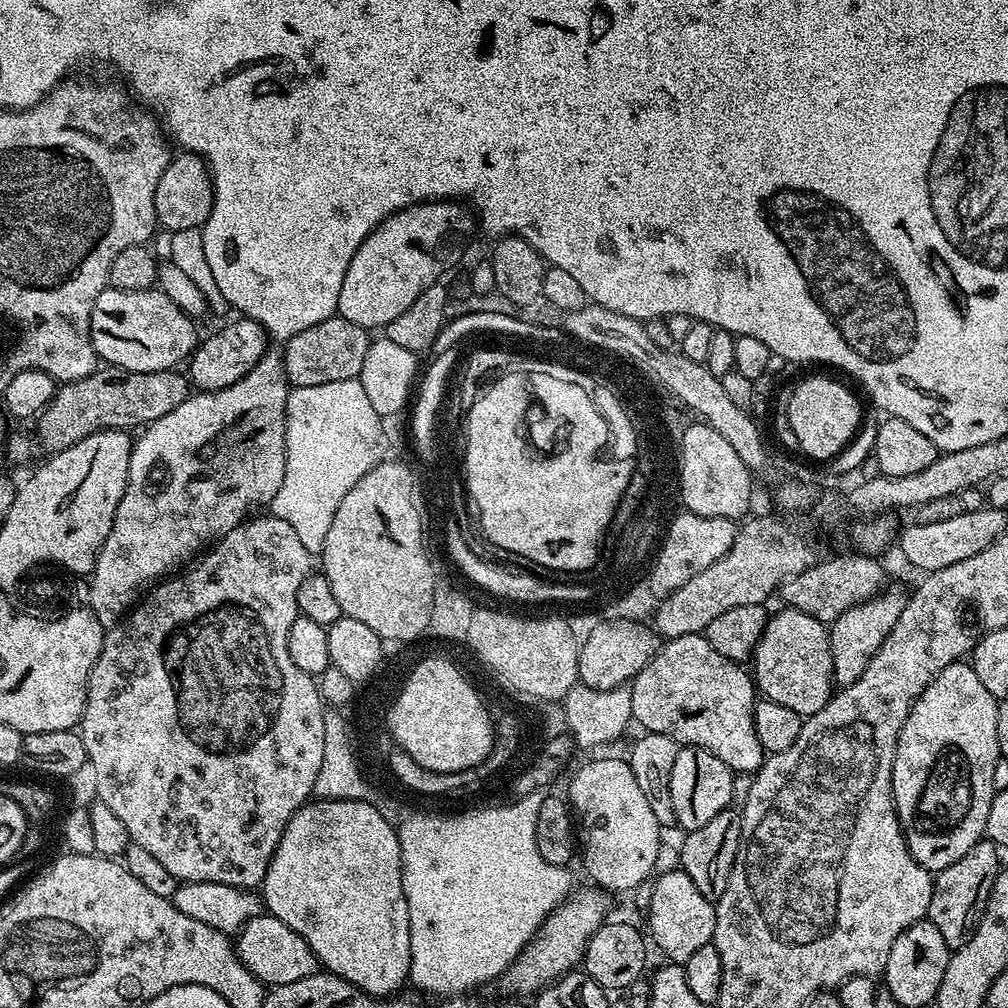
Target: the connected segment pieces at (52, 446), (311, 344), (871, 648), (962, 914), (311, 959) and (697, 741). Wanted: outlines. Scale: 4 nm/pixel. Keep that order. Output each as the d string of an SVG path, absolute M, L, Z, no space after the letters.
M104 366L81 380L61 383L52 401L40 413L36 432L45 453L55 454L103 428L143 429L162 418L162 414L170 414L174 406L182 406L188 395L190 381L183 371L131 372Z
M339 314L326 318L287 340L282 348L284 372L292 388L322 386L326 382L346 382L359 377L370 343L369 329Z
M889 587L882 590L874 598L846 610L837 620L830 625L828 637L830 638L830 654L834 662L832 671L833 681L837 685L853 684L862 678L862 670L870 666L870 658L878 654L882 642L894 630L894 622L898 622L898 614L902 614L904 609L905 593L900 593L898 589Z
M979 840L958 862L946 866L935 873L932 881L932 897L926 919L938 926L938 934L942 934L949 950L966 946L986 910L986 902L990 898L990 890L994 886L996 876L1002 867L1001 853L991 840Z
M261 914L246 922L234 940L236 955L265 986L275 986L286 982L298 982L298 978L313 976L318 971L316 955L310 946L286 922L278 922L278 918Z
M693 634L691 636L679 636L678 638L674 638L673 640L669 640L667 641L667 643L663 645L663 647L661 647L660 651L657 652L653 660L651 660L650 663L630 681L630 687L632 689L632 719L633 721L635 721L637 725L639 723L641 724L641 729L643 729L644 732L657 732L658 734L666 734L670 738L674 738L676 740L676 743L681 746L691 746L694 748L705 748L706 750L710 750L710 754L714 754L714 758L722 758L722 762L726 762L726 766L730 766L733 770L733 773L755 774L757 770L760 769L760 767L764 764L766 759L766 753L764 747L762 746L762 742L758 740L758 734L754 730L754 710L756 709L756 702L758 699L758 689L754 683L753 677L749 675L749 673L745 671L745 669L744 673L743 670L740 668L743 667L741 667L741 665L737 663L737 661L731 660L730 658L726 658L722 654L718 654L718 650L714 650L714 646L710 646L710 642L702 634Z

